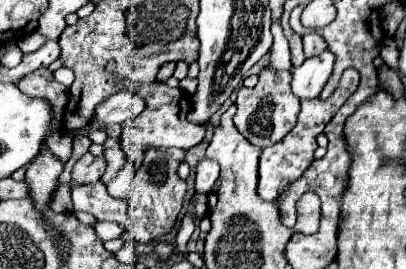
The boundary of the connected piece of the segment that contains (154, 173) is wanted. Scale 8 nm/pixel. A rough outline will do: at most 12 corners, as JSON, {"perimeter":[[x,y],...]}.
{"perimeter":[[147,149],[127,199],[133,239],[171,231],[183,149]]}

